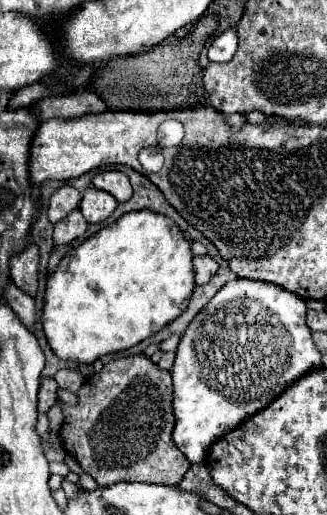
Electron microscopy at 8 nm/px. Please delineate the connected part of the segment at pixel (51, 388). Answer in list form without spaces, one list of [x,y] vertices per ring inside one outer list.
[[[44,377],[38,391],[38,411],[48,413],[48,409],[58,401],[58,383],[52,377]]]

